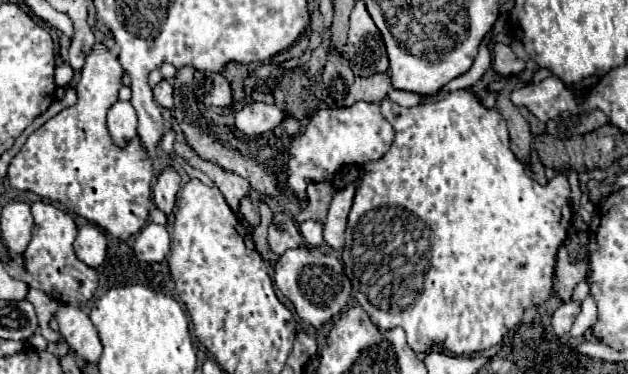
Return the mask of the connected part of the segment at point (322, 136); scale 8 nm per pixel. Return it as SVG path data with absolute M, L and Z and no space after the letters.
M356 102L348 108L320 108L308 118L304 130L292 136L288 144L290 160L286 188L300 202L300 208L306 208L308 184L332 180L332 176L346 164L368 164L380 160L390 150L392 140L394 130L376 102Z

